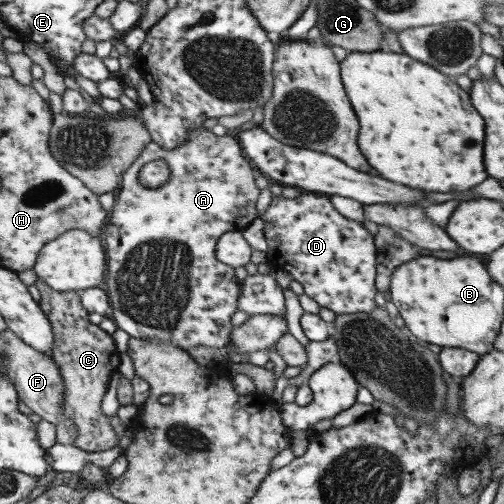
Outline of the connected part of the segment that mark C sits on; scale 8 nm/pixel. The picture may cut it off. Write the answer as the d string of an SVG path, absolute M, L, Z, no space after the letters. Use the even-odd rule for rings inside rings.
M36 279L35 285L41 296L40 308L47 314L54 333L50 357L58 365L63 380L62 408L77 428L78 436L73 445L86 452L110 450L117 446L120 438L110 425L110 417L101 412L101 402L113 373L120 366L121 353L112 335L88 319L89 312L81 303L80 292L54 290L42 279Z

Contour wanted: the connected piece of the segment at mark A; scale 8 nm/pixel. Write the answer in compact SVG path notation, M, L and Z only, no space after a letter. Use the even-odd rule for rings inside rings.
M191 126L189 128L189 140L172 150L164 150L159 144L151 142L146 145L142 154L130 165L130 168L122 176L122 183L116 192L113 209L104 228L102 228L102 239L106 242L105 256L107 257L108 275L104 288L110 297L111 312L109 317L116 323L117 328L125 330L131 337L160 341L161 343L174 343L187 351L191 346L211 346L219 352L231 340L231 331L234 329L230 320L232 314L237 311L237 298L240 295L241 285L236 277L233 266L220 262L215 256L218 239L222 234L230 231L243 231L258 216L257 200L261 190L256 186L253 175L253 165L245 156L239 140L230 135L218 137L202 126ZM163 159L168 165L170 176L161 186L151 189L141 185L139 172L153 160Z

